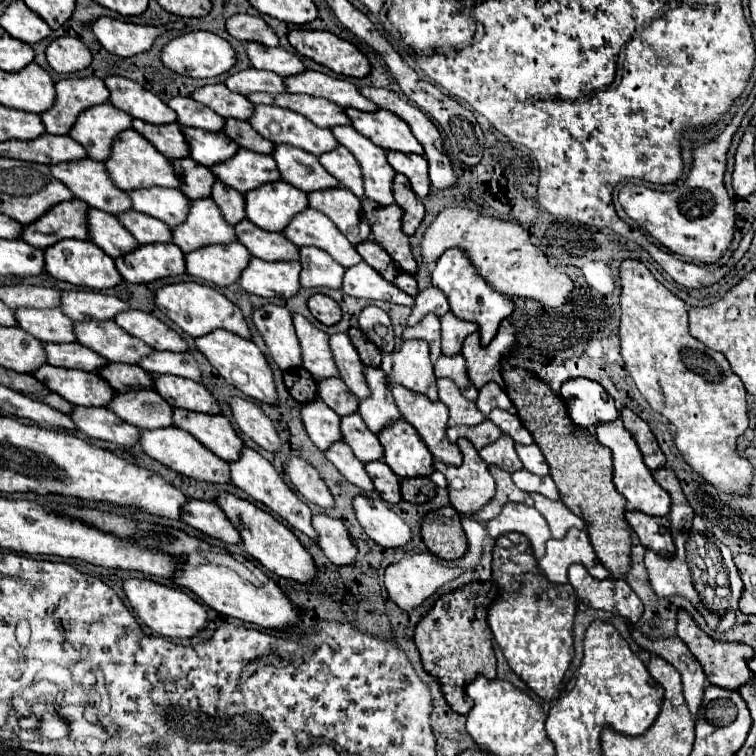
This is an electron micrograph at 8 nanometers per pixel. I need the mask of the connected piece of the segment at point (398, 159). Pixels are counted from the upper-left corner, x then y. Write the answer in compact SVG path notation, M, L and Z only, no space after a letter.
M388 152L388 162L390 166L404 174L410 180L410 186L416 196L424 198L430 190L428 182L428 164L426 158L420 154L404 154L404 152Z

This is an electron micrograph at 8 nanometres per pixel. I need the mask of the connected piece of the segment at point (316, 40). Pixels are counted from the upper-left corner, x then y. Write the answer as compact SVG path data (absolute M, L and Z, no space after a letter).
M292 30L288 42L298 54L330 68L334 74L364 78L370 72L366 56L356 46L330 32Z

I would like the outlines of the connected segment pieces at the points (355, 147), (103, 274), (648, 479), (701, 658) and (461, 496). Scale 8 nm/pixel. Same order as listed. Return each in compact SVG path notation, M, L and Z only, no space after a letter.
M334 126L332 134L338 140L338 144L348 148L358 160L364 176L366 198L378 204L392 204L394 202L392 178L396 172L388 166L384 148L372 144L366 136L358 134L352 126Z
M60 240L44 250L46 272L56 280L64 280L76 286L90 286L94 290L112 288L120 282L120 274L116 274L116 266L112 266L112 258L102 250L96 250L88 240Z
M616 420L612 424L596 426L596 438L598 438L598 442L602 446L612 450L612 458L614 458L614 486L628 500L628 504L634 510L640 510L640 512L650 514L650 516L668 516L670 514L670 506L672 506L670 494L666 490L662 490L660 486L656 486L656 480L652 478L652 472L648 470L648 466L642 460L642 454L640 454L640 448L638 448L636 440L622 426L622 422Z
M680 610L680 614L678 614L678 628L676 630L678 630L680 640L690 648L690 652L702 664L704 674L706 674L706 678L708 678L710 684L726 688L726 690L738 690L740 686L744 686L744 684L748 684L748 682L754 680L754 672L748 668L748 662L754 656L754 652L750 650L750 646L744 646L744 644L726 644L726 642L720 644L720 642L712 640L710 636L706 636L696 626L696 622L684 610Z
M458 442L464 462L460 468L434 462L434 468L448 480L450 506L458 514L476 514L494 496L494 478L488 472L488 464L478 456L478 450L468 442Z

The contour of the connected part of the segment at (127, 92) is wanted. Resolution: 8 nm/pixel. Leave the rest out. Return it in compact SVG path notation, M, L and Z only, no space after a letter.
M108 76L104 80L110 90L110 104L128 112L132 118L140 118L150 124L170 124L176 120L172 108L168 108L156 94L148 92L138 82L122 76Z

